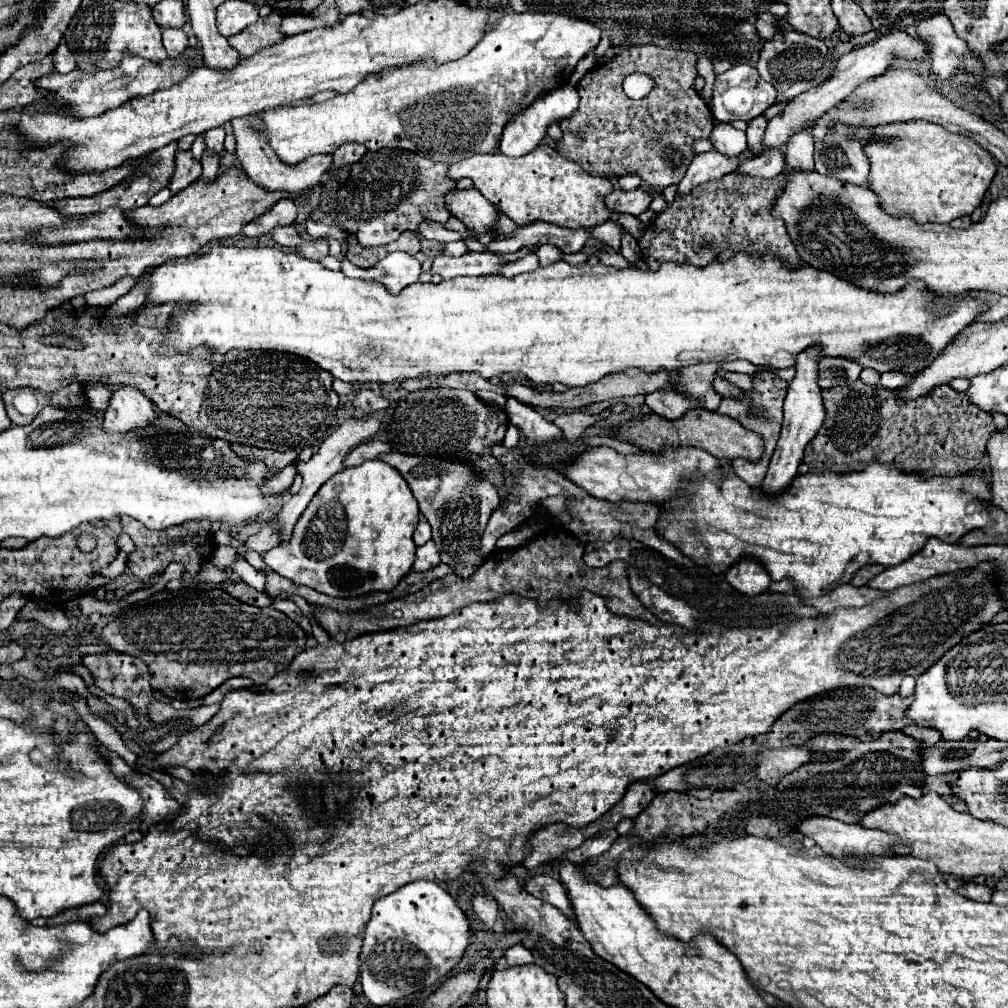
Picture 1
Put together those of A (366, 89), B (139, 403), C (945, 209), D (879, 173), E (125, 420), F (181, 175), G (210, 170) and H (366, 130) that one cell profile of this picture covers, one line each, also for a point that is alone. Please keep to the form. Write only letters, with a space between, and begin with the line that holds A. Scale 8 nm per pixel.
A H
B E
C D
F
G

